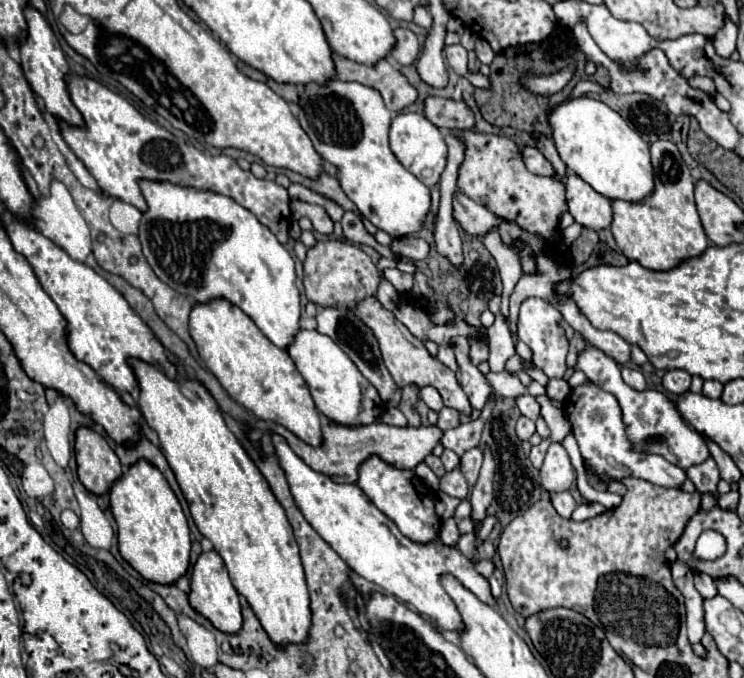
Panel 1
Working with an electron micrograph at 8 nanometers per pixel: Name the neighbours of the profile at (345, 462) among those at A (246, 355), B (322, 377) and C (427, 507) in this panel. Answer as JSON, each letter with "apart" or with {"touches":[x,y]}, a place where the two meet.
{"A":{"touches":[295,433]},"B":{"touches":[357,425]},"C":{"touches":[383,461]}}

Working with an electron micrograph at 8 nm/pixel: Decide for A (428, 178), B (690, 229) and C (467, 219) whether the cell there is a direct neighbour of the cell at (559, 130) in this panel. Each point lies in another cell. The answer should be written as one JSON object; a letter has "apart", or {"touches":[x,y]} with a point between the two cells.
{"A":"apart","B":{"touches":[653,181]},"C":"apart"}

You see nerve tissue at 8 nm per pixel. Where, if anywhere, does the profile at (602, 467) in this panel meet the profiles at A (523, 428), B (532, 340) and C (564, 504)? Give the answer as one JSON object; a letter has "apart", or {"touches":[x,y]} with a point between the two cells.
{"A":"apart","B":"apart","C":"apart"}

